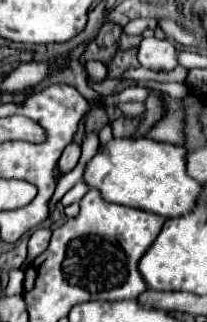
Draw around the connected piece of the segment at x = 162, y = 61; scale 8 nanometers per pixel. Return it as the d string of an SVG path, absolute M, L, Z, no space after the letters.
M143 38L139 46L139 64L143 68L161 68L173 70L177 66L177 50L169 40Z

